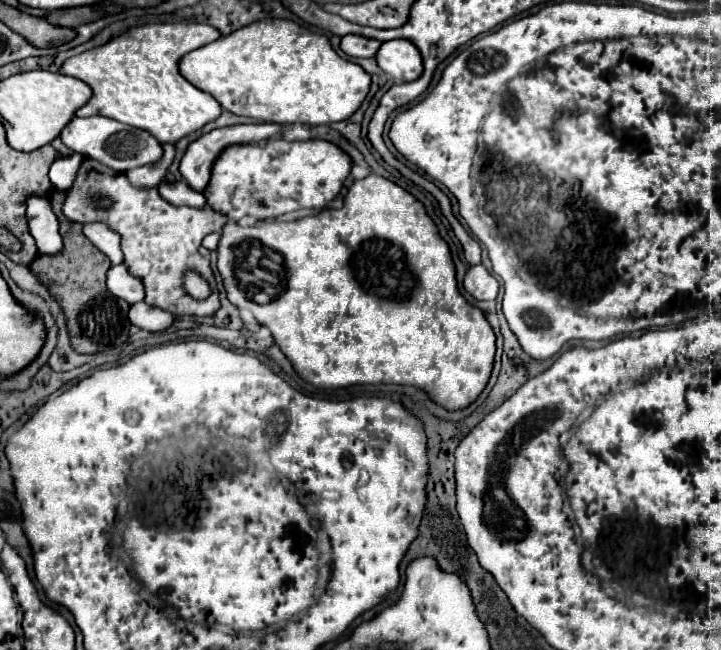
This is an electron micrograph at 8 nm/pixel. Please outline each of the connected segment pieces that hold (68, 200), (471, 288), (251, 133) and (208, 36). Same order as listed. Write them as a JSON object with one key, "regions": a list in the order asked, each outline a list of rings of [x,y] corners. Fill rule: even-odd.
{"regions":[[[[85,158],[81,162],[81,168],[77,172],[77,178],[73,182],[73,186],[65,192],[65,204],[63,204],[63,214],[71,220],[71,222],[79,222],[79,224],[91,224],[91,222],[103,222],[107,224],[113,232],[117,232],[121,236],[121,250],[123,250],[123,264],[127,266],[127,270],[137,276],[143,286],[145,286],[145,302],[151,306],[157,306],[161,310],[171,312],[173,316],[213,316],[219,310],[219,292],[217,292],[217,284],[215,284],[215,276],[211,272],[209,266],[209,258],[203,258],[197,248],[201,246],[201,240],[209,234],[209,232],[221,232],[221,228],[225,226],[227,218],[221,216],[219,212],[211,210],[211,208],[191,208],[191,206],[173,206],[167,200],[163,200],[159,196],[157,186],[153,188],[137,188],[133,186],[125,172],[115,172],[109,168],[107,174],[95,170],[97,162]],[[97,194],[105,194],[111,200],[115,200],[115,206],[111,210],[97,210],[91,206],[91,196]],[[185,272],[197,272],[201,274],[209,286],[211,286],[211,296],[207,300],[195,300],[191,298],[185,290],[183,290],[183,276]]],[[[483,264],[471,266],[467,270],[463,286],[475,300],[495,300],[497,292],[499,292],[497,280],[485,270]]],[[[241,124],[211,130],[209,134],[189,144],[181,160],[179,172],[193,190],[203,192],[211,178],[211,166],[223,148],[241,142],[261,142],[275,136],[277,132],[279,132],[277,124]]],[[[179,22],[179,24],[145,24],[145,26],[135,26],[129,28],[127,32],[111,38],[109,42],[85,50],[83,54],[77,54],[73,58],[67,58],[61,66],[61,74],[65,76],[73,76],[83,80],[91,90],[93,96],[89,98],[89,102],[85,106],[81,106],[75,116],[107,116],[113,120],[119,120],[123,124],[135,126],[135,128],[143,128],[149,130],[161,144],[165,142],[177,142],[183,136],[199,130],[201,126],[205,126],[207,122],[215,120],[221,114],[221,106],[213,100],[213,96],[209,96],[207,92],[197,90],[193,84],[189,84],[187,80],[183,80],[183,76],[179,74],[179,60],[199,48],[205,46],[213,40],[217,40],[221,34],[213,28],[213,26],[205,26],[205,24],[195,24],[195,22]]]]}

